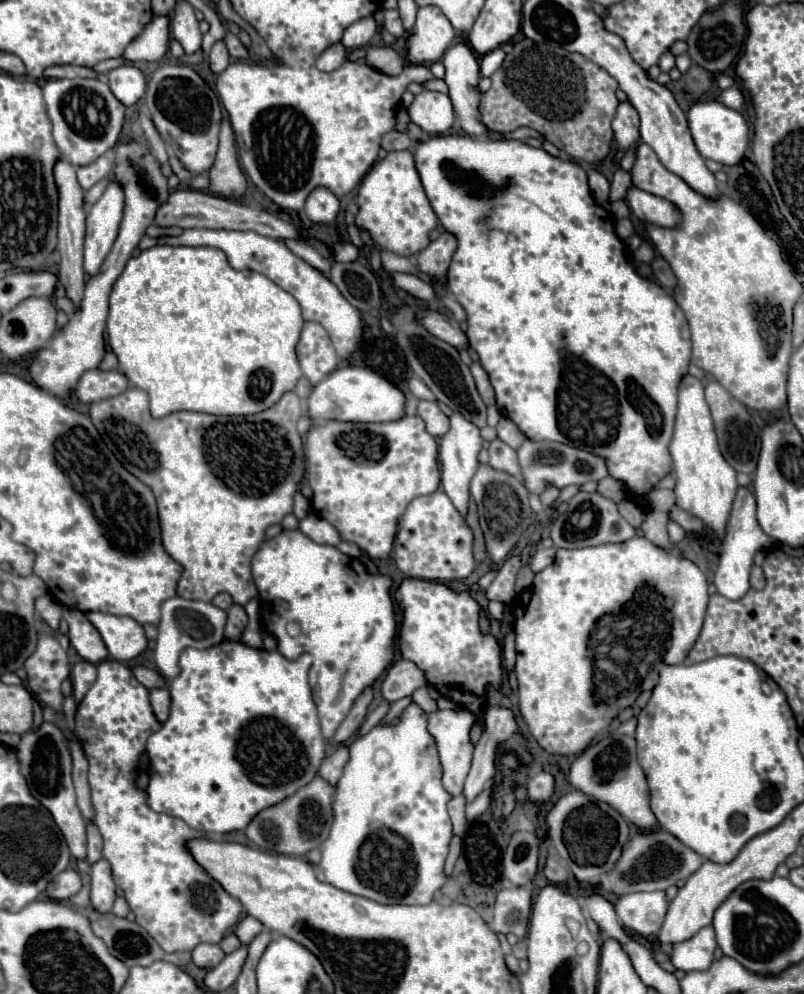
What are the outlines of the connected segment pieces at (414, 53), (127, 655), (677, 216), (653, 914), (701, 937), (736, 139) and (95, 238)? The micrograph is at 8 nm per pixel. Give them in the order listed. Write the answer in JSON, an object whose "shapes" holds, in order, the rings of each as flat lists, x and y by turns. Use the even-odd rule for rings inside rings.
{"shapes":[[[423,6,417,12,415,34,407,40,407,60,411,64,435,62,455,42,455,28,437,6]],[[87,612,89,622,99,630,109,654,119,662,137,658,147,648,143,626,127,616,113,616,103,612]],[[631,188,627,192,627,202,631,212,647,224,661,228,677,228,681,224,681,212,665,198,659,198,639,188]],[[663,890,655,892,635,892,635,894,625,894,617,900,615,910,617,918,621,924,639,934,639,936,657,936,665,914,667,914,667,896]],[[707,926,707,928,701,928,689,940,673,944,669,960,677,970,683,970,683,972,707,970,707,966,711,966,713,962,715,948,717,948,715,932,711,930,711,926]],[[703,102,703,104,693,104,689,108,687,120,695,146,703,158,711,158,725,166,735,166,743,160,745,150,749,146,749,128,739,112,723,106,721,102]],[[111,178,111,184,107,186,105,194,87,212,83,268,89,276,95,276,101,270,101,264,117,238,121,218,123,190,119,190,119,184,115,182,115,178]]]}

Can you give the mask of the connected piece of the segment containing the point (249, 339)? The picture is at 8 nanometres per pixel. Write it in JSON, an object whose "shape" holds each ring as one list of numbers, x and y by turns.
{"shape":[[157,244,153,248,141,250,139,256,133,256,117,282,111,290,109,300,109,320,107,320,107,338,109,346,119,358,119,370,125,374,129,384,133,382,135,388,141,388,149,394,151,402,151,414,153,418,163,418,179,410,195,410,195,412,207,412,207,414,229,414,229,416,243,416,243,414,257,414,259,410,267,410,273,406,287,390,293,390,297,380,303,376,303,370,299,370,299,362,295,358,295,342,299,342,299,334,303,328,303,316,299,302,279,288,275,282,271,282,267,276,251,270,233,270,227,262,227,256,219,248,193,248,193,246,171,246,171,244]]}

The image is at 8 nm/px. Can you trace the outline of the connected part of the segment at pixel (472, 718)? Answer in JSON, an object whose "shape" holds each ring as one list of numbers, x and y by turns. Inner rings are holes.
{"shape":[[461,708,459,712,455,710,437,710,435,714,429,714,429,730,431,736,437,742,439,748,439,758,443,764,443,786,453,794,459,796,463,792,465,778,471,768,471,758,473,758,473,742,471,742,471,728,479,720,479,714,469,712,467,708]]}

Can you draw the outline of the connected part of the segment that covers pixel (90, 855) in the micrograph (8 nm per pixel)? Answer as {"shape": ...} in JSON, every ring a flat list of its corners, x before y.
{"shape":[[89,820,87,822,87,862,89,864,93,864,101,858,101,848,103,848,101,834,99,834,97,826]]}

